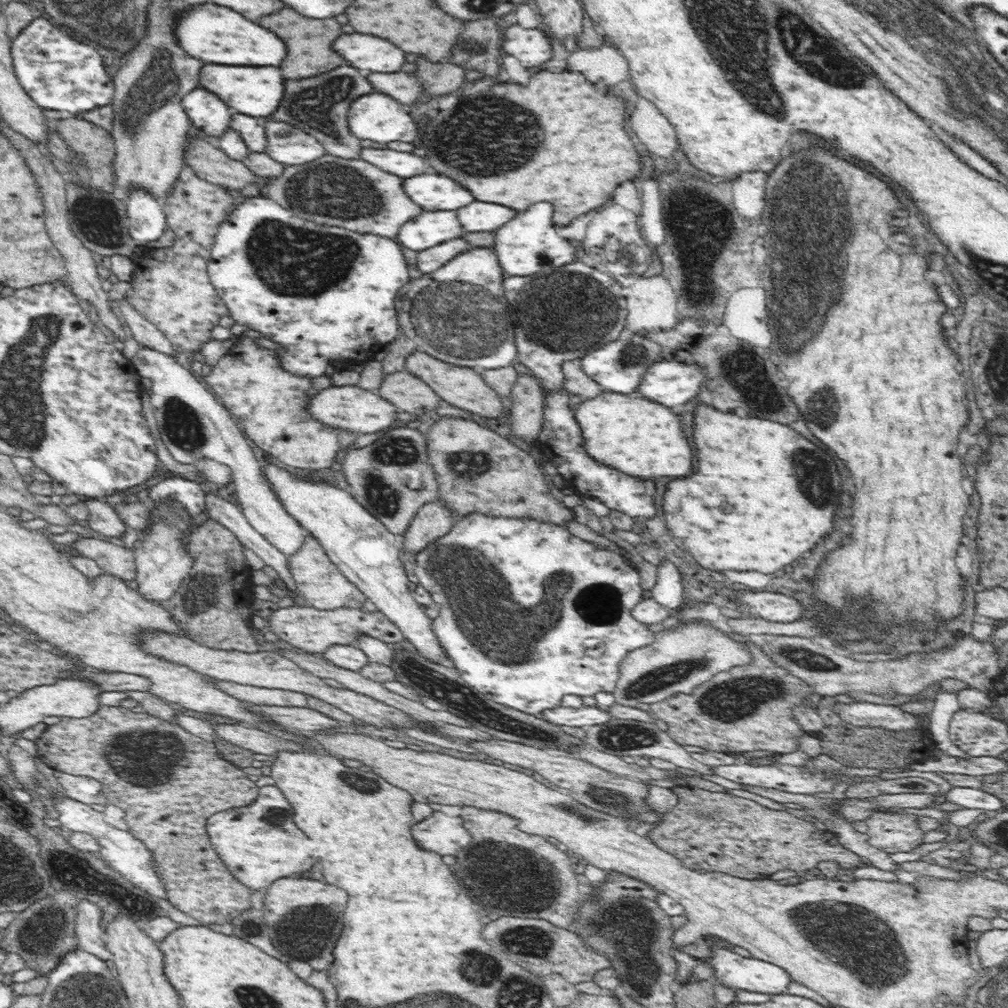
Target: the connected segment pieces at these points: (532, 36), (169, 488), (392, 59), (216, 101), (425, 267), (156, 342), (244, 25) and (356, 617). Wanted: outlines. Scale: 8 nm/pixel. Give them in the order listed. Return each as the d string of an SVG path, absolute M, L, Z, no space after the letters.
M513 24L502 31L502 48L526 68L548 62L552 58L551 38L544 30L529 29Z
M175 476L148 488L148 495L151 504L163 500L178 501L186 507L190 516L200 514L207 506L201 484Z
M344 34L334 42L334 50L354 68L370 72L398 72L406 54L392 42L368 34Z
M196 87L181 100L190 124L213 138L220 138L236 112L206 88Z
M455 238L446 242L431 246L426 250L418 252L418 268L424 274L430 274L438 270L440 266L444 266L449 260L452 260L458 254L470 250L474 246L470 246L466 239Z
M125 297L120 300L121 312L124 320L132 331L132 337L135 338L140 345L150 347L165 355L174 357L175 348L166 338L163 332L160 332L148 319L142 314L138 314Z
M206 4L194 6L182 14L178 22L176 36L180 46L194 58L212 64L226 66L278 66L286 58L286 46L278 40L276 34L258 26L256 22L248 22L234 10Z
M308 604L293 605L274 611L269 616L268 625L279 639L289 642L296 650L306 653L323 653L326 648L334 644L355 646L360 634L376 637L393 647L405 644L405 638L400 629L384 614L379 611L367 613L359 608L338 607L332 610L320 610Z

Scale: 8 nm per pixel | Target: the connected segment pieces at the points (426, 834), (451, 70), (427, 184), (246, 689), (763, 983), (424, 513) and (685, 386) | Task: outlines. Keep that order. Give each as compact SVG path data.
M434 811L432 816L416 822L410 831L420 847L440 856L456 855L472 841L462 817L448 816L441 811Z
M418 58L416 64L418 66L414 73L424 83L424 96L441 97L467 85L467 81L464 79L465 68L456 66L452 62L440 64Z
M420 174L404 180L404 190L425 211L456 210L474 202L472 194L442 174Z
M216 680L219 690L247 704L268 706L306 707L306 695L300 692L249 686L226 680Z
M720 946L710 948L713 958L704 961L714 967L713 980L719 980L733 990L744 989L772 995L786 992L791 978L782 967L758 958L743 958Z
M436 499L426 503L412 518L408 530L403 536L403 550L406 553L418 554L425 550L432 542L445 536L456 524L450 509Z
M684 360L660 361L652 364L638 384L636 394L642 398L660 402L674 408L676 404L686 404L694 400L704 388L706 369L702 365L687 364Z

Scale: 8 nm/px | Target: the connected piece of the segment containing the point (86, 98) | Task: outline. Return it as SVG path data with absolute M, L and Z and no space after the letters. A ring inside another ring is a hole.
M42 2L26 6L38 15L11 40L10 49L16 76L30 98L43 109L66 110L75 115L110 105L114 98L113 76L129 52L122 54L120 50L100 46L82 35L78 36L76 31L71 36L70 26L54 24L52 17L48 20L40 14L44 7Z

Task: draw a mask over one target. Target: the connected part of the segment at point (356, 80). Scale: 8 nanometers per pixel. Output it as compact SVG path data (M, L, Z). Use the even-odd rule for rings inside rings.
M338 66L336 70L306 78L306 80L288 80L286 82L286 96L282 98L282 106L278 106L278 112L273 112L267 118L288 123L298 127L314 138L325 148L328 155L346 160L360 159L362 141L347 128L347 111L350 110L351 102L362 95L373 93L374 86L368 82L358 70L350 70L350 66ZM288 88L294 88L296 94L288 96Z

